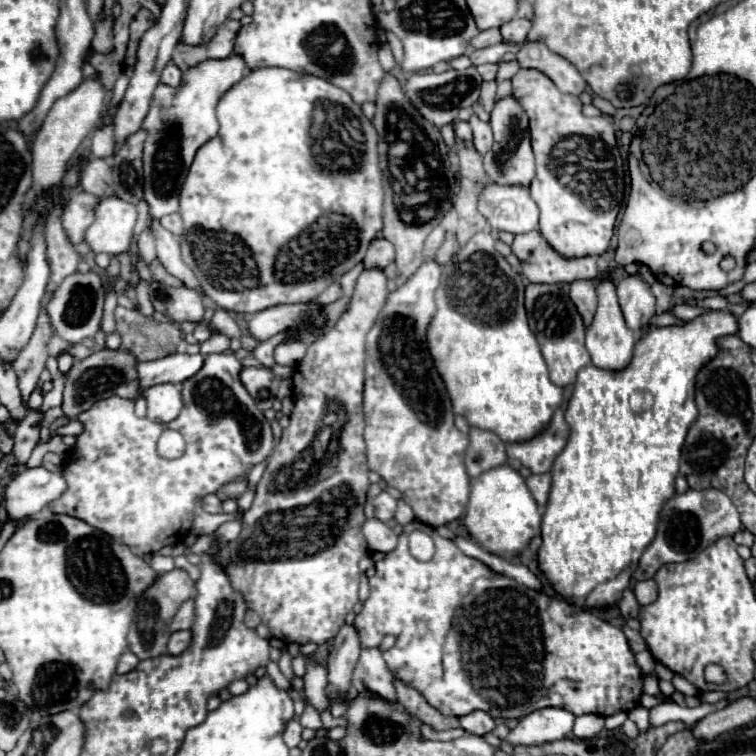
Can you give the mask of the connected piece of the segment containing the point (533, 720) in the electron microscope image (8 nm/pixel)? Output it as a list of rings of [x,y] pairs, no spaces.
[[[541,708],[525,718],[507,734],[507,742],[511,746],[541,746],[547,742],[555,742],[571,736],[575,716],[567,714],[567,710]]]

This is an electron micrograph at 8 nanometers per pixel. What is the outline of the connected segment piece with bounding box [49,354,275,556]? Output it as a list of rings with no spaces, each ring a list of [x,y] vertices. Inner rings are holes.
[[[207,354],[201,370],[181,384],[183,410],[169,424],[169,428],[181,432],[187,442],[185,454],[177,460],[167,460],[157,454],[157,438],[167,426],[135,416],[133,400],[105,398],[103,402],[91,406],[91,410],[85,410],[79,416],[85,430],[77,436],[75,456],[71,454],[69,462],[63,466],[63,476],[67,478],[69,488],[55,502],[51,502],[49,510],[53,514],[75,516],[89,526],[111,534],[117,542],[129,546],[137,556],[157,552],[161,546],[181,544],[193,526],[195,500],[207,494],[215,494],[223,484],[247,478],[249,470],[255,464],[267,460],[275,450],[271,424],[259,408],[249,408],[245,404],[247,392],[239,382],[241,368],[243,364],[233,354]]]

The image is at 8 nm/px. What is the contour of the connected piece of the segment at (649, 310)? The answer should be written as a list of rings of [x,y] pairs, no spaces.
[[[639,274],[625,276],[617,284],[617,298],[625,316],[625,324],[633,332],[645,328],[655,314],[655,296]]]

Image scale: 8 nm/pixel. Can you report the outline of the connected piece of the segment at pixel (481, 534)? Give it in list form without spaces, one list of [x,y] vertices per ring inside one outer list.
[[[497,466],[495,470],[481,474],[473,482],[463,524],[471,538],[475,538],[487,552],[513,558],[521,554],[521,550],[531,542],[533,536],[539,534],[541,514],[519,472],[511,466]]]

